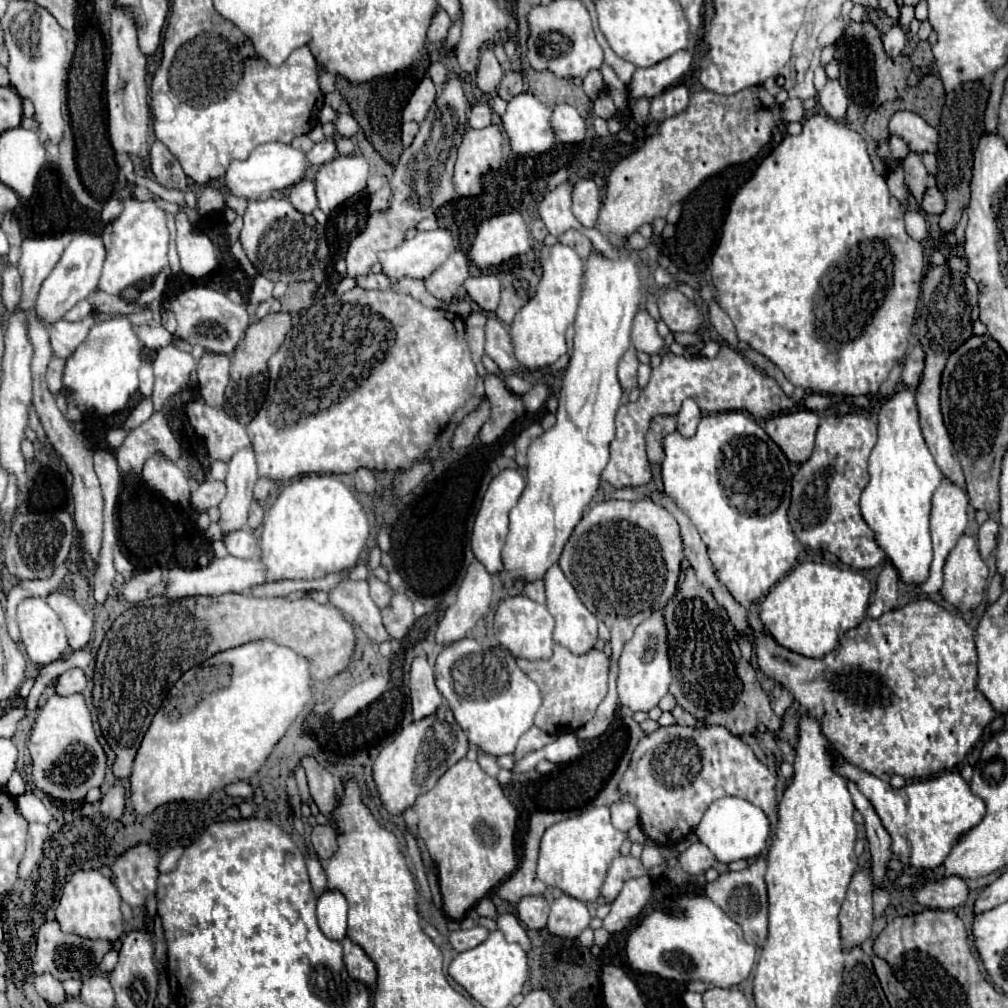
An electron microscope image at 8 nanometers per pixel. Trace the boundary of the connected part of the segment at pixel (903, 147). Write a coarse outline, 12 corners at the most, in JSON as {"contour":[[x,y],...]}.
{"contour":[[890,136],[890,152],[904,160],[910,148],[900,136]]}

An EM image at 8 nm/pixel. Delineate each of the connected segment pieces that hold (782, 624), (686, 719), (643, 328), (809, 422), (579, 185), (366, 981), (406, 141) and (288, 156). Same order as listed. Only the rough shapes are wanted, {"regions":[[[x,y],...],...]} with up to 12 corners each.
{"regions":[[[800,562],[762,602],[764,630],[806,658],[864,620],[872,584]],[[680,706],[672,710],[672,716],[680,726],[696,726],[696,718],[686,714]],[[644,308],[634,316],[632,344],[656,354],[664,340]],[[810,410],[774,416],[764,430],[800,466],[814,450],[820,418]],[[580,180],[572,190],[576,220],[594,228],[600,190],[594,180]],[[350,938],[342,940],[350,978],[368,990],[376,984],[376,966]],[[416,122],[402,124],[404,148],[412,144],[418,134]],[[290,144],[256,146],[212,182],[244,200],[298,184],[310,166]]]}

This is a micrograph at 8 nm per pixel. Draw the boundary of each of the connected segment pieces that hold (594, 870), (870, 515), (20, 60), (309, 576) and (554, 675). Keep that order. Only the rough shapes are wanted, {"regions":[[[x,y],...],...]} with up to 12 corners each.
{"regions":[[[606,806],[556,822],[538,878],[596,902],[626,834]],[[914,392],[878,414],[860,510],[904,584],[926,582],[942,472]],[[10,2],[10,84],[40,144],[64,138],[66,42],[48,10]],[[332,474],[292,480],[262,526],[270,580],[356,566],[370,524]],[[556,646],[518,660],[538,684],[534,724],[576,732],[608,694],[608,658]]]}

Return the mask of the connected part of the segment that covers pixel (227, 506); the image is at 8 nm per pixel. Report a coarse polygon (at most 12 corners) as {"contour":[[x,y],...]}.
{"contour":[[252,448],[238,450],[220,504],[224,536],[246,528],[258,480]]}

